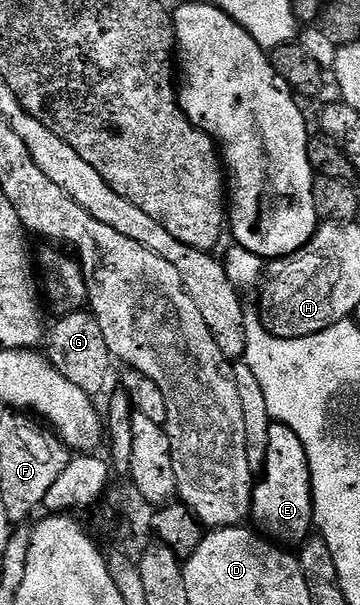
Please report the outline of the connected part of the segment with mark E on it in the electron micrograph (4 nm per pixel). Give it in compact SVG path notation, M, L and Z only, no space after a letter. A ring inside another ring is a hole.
M274 423L268 434L264 477L255 484L252 495L252 517L271 538L286 545L307 542L315 526L312 493L312 471L308 453L300 436L286 424ZM312 529L312 532L310 532Z

